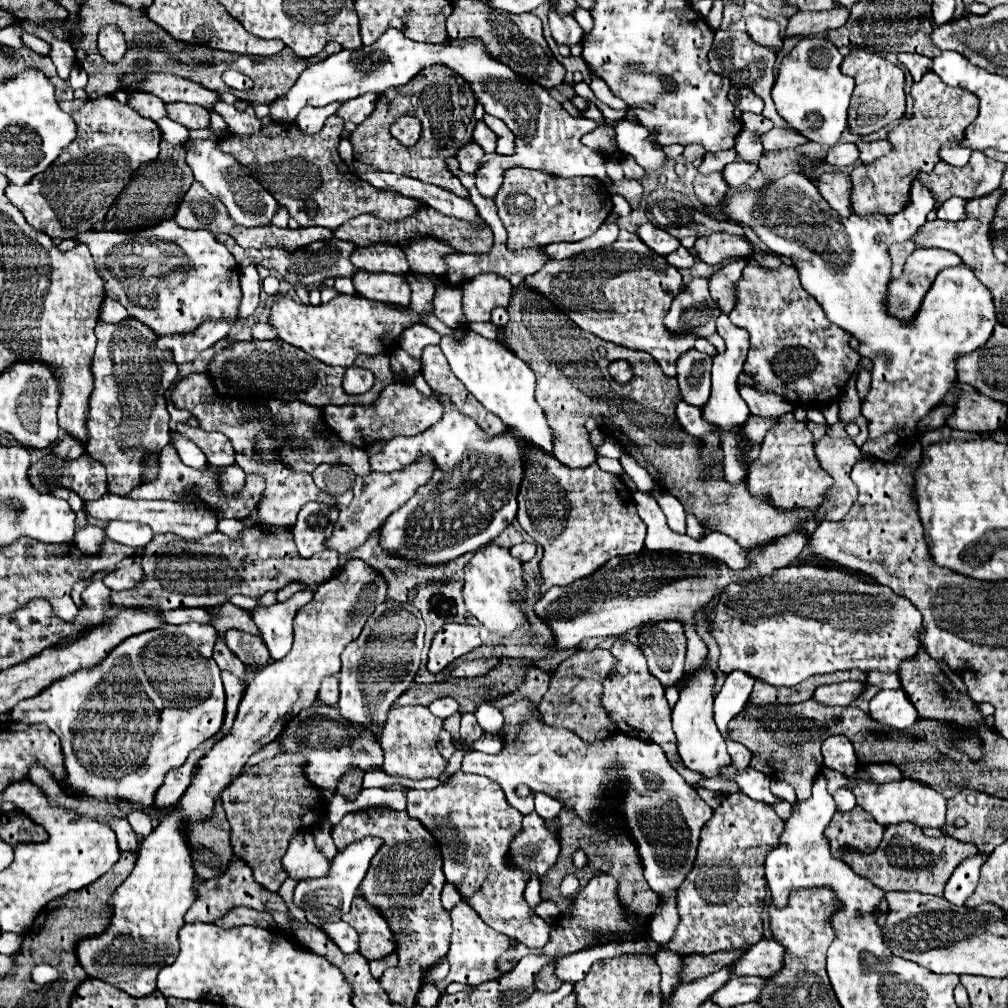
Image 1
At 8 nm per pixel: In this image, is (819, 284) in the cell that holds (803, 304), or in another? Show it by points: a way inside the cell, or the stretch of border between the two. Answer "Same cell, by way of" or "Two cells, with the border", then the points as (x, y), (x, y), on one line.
Two cells, with the border (793, 266), (799, 272), (804, 290), (818, 301), (818, 304), (824, 309), (828, 320), (848, 332), (851, 337)

